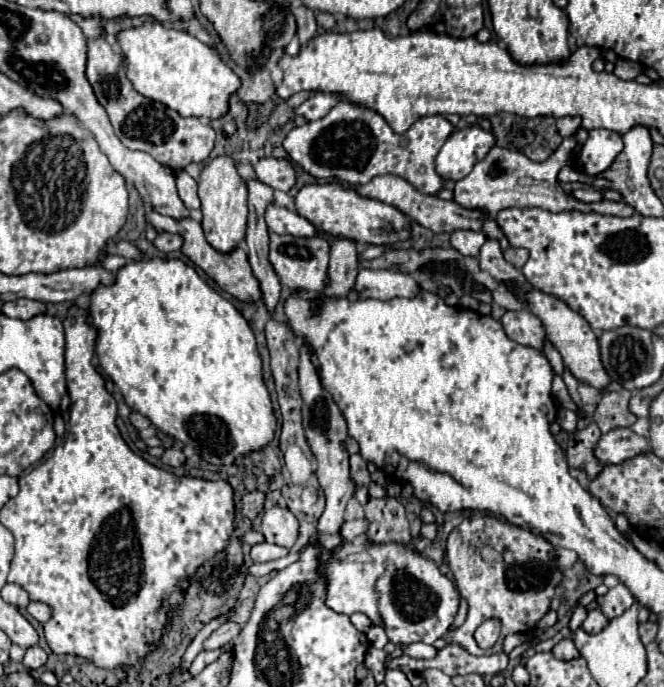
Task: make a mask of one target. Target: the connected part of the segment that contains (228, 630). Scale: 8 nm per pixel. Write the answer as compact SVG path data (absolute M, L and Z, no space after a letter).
M227 621L227 623L223 623L217 631L213 631L209 639L205 639L203 649L219 649L221 645L229 643L229 641L231 641L231 639L235 639L237 635L239 635L239 625L237 625L237 623Z

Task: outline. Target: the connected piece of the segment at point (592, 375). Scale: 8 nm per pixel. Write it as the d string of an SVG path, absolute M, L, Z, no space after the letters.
M529 291L527 295L517 295L519 299L527 301L529 309L541 319L543 327L545 327L545 333L547 333L547 339L555 345L555 349L561 353L563 357L563 363L565 367L573 373L575 379L579 379L581 383L585 385L591 385L595 387L597 391L603 391L611 379L609 375L605 373L601 361L599 361L599 343L597 343L597 335L591 331L589 323L575 311L571 311L561 299L555 299L543 291Z

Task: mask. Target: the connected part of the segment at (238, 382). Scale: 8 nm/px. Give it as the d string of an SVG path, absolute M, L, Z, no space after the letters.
M147 259L147 261L137 261L137 263L129 263L123 269L117 271L115 283L105 287L99 285L93 295L91 295L91 323L97 329L97 343L95 343L95 353L99 357L99 365L101 369L113 377L113 383L119 387L119 391L125 397L125 403L145 415L151 425L155 425L159 431L175 437L177 441L181 441L183 445L191 445L205 463L209 465L233 465L239 457L249 455L253 451L261 451L263 447L267 447L273 439L275 439L275 429L277 429L277 417L275 417L275 409L267 391L267 385L263 381L263 367L261 367L261 357L257 351L257 343L255 343L255 335L249 327L249 323L245 321L245 317L227 301L223 299L219 293L215 293L199 275L193 267L185 265L179 259L171 259L171 261L163 261L163 259Z

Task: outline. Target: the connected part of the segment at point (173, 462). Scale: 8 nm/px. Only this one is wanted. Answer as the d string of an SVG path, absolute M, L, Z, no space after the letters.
M167 449L167 451L163 453L161 461L163 461L165 465L169 465L169 467L181 467L181 465L185 463L185 455L183 455L181 451L177 451L177 449Z

